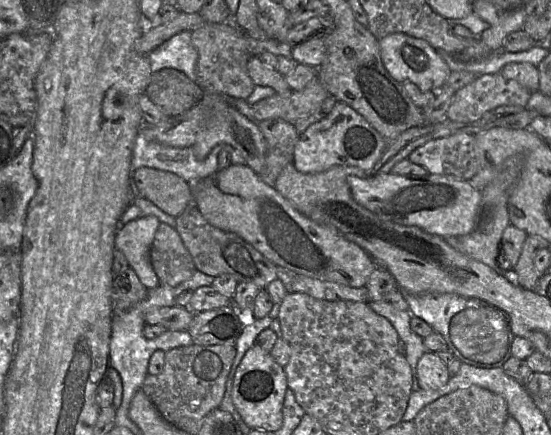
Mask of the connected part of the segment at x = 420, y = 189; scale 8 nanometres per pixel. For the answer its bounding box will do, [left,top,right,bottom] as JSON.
[347,172,481,238]

